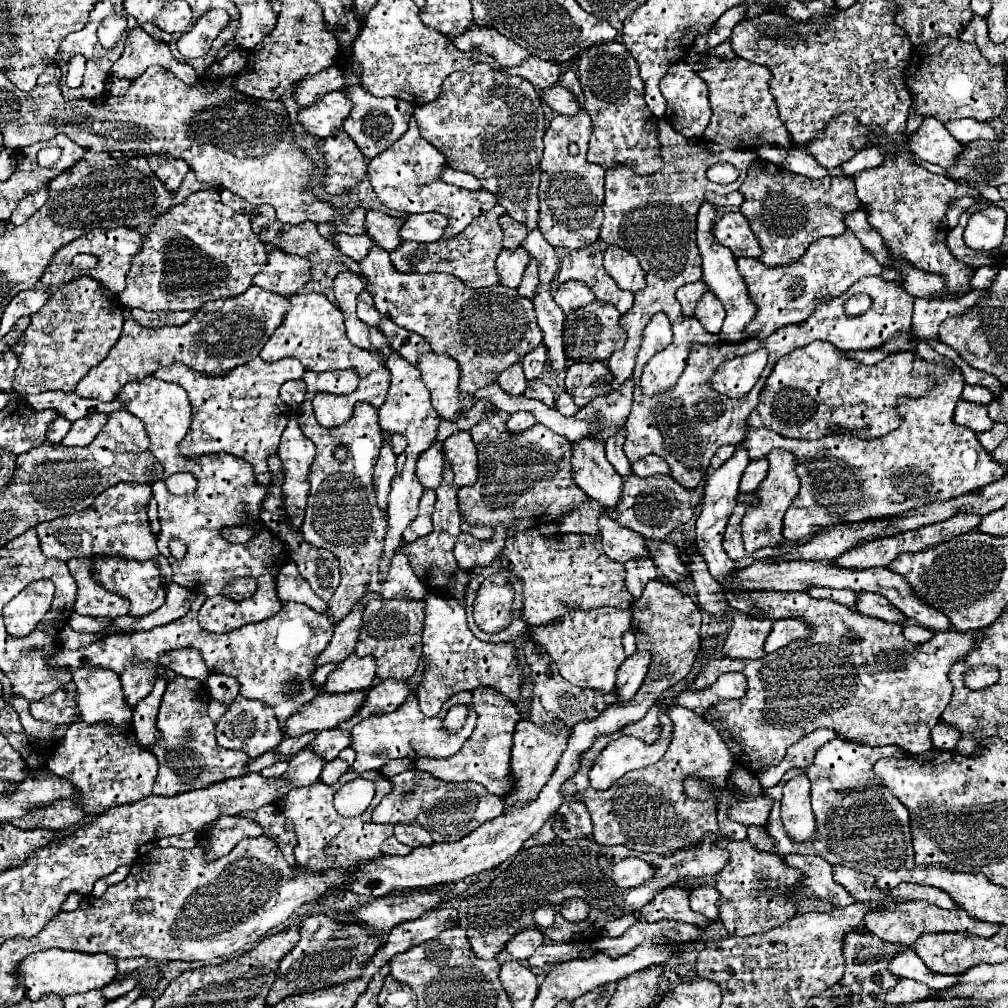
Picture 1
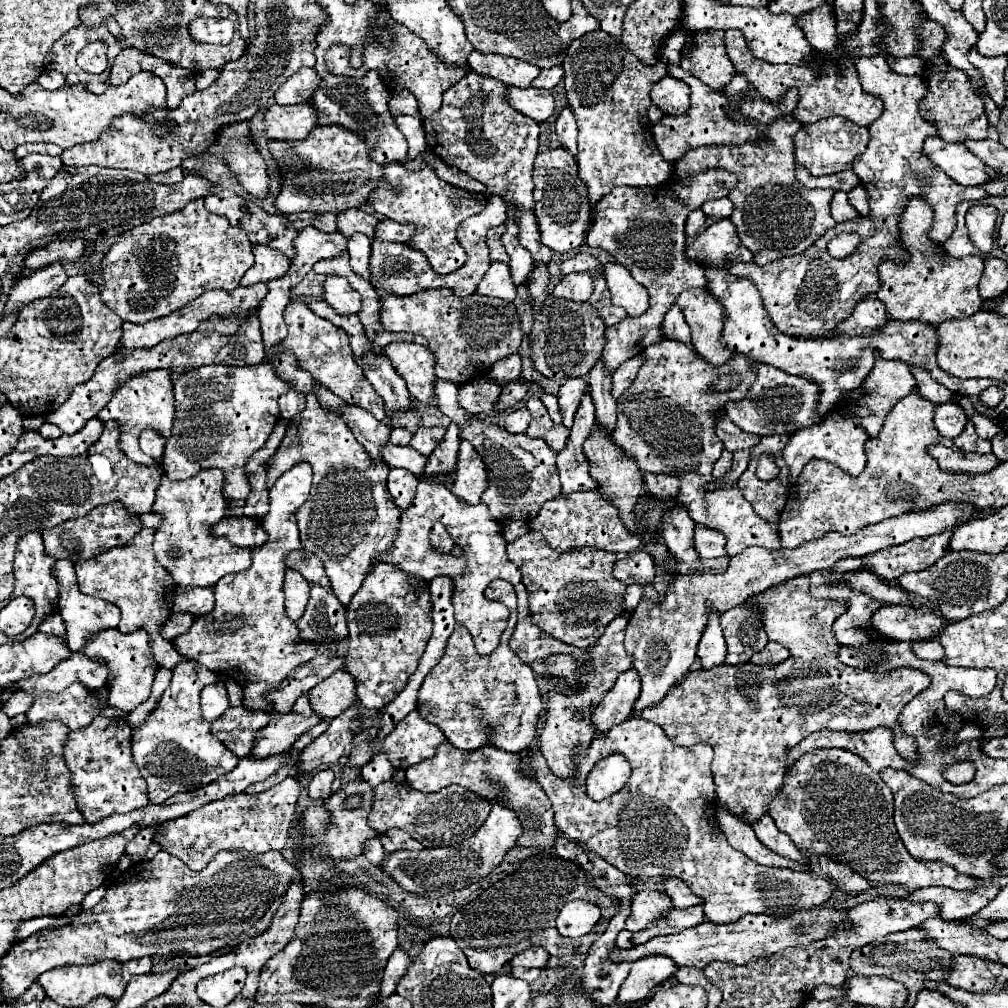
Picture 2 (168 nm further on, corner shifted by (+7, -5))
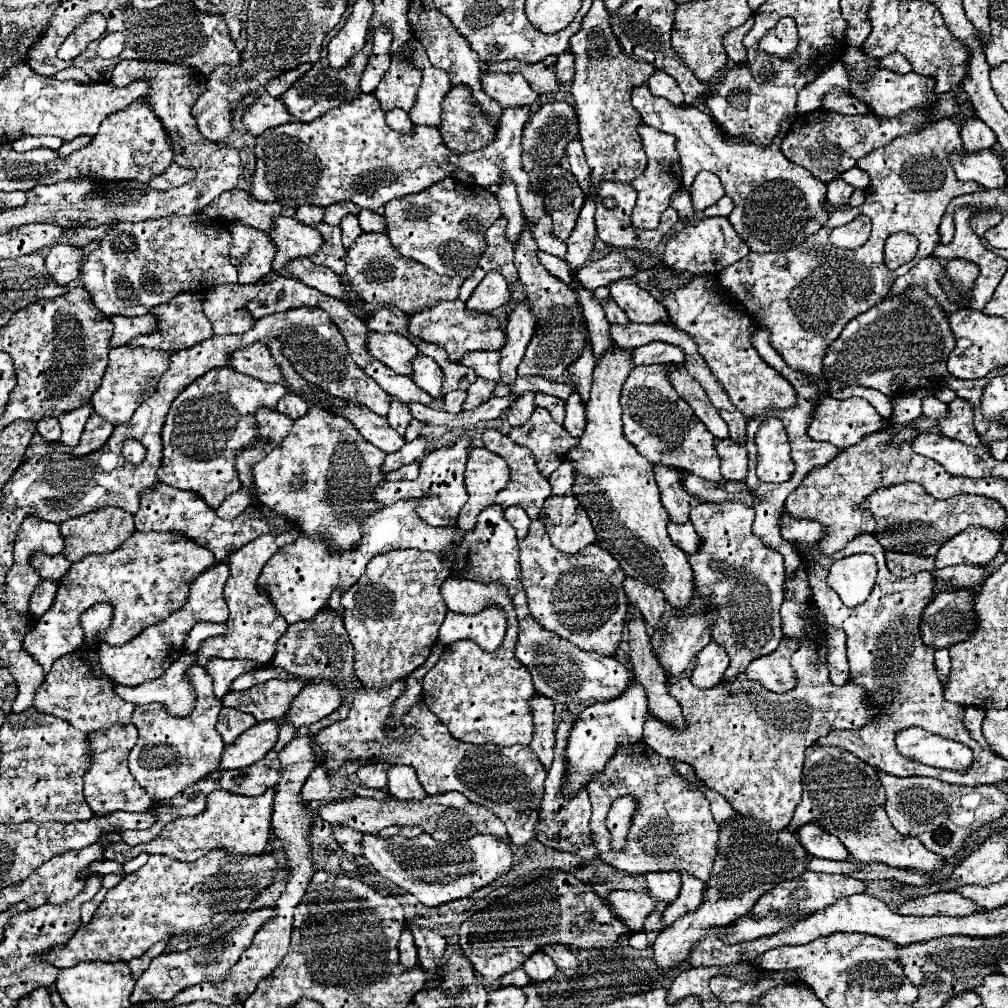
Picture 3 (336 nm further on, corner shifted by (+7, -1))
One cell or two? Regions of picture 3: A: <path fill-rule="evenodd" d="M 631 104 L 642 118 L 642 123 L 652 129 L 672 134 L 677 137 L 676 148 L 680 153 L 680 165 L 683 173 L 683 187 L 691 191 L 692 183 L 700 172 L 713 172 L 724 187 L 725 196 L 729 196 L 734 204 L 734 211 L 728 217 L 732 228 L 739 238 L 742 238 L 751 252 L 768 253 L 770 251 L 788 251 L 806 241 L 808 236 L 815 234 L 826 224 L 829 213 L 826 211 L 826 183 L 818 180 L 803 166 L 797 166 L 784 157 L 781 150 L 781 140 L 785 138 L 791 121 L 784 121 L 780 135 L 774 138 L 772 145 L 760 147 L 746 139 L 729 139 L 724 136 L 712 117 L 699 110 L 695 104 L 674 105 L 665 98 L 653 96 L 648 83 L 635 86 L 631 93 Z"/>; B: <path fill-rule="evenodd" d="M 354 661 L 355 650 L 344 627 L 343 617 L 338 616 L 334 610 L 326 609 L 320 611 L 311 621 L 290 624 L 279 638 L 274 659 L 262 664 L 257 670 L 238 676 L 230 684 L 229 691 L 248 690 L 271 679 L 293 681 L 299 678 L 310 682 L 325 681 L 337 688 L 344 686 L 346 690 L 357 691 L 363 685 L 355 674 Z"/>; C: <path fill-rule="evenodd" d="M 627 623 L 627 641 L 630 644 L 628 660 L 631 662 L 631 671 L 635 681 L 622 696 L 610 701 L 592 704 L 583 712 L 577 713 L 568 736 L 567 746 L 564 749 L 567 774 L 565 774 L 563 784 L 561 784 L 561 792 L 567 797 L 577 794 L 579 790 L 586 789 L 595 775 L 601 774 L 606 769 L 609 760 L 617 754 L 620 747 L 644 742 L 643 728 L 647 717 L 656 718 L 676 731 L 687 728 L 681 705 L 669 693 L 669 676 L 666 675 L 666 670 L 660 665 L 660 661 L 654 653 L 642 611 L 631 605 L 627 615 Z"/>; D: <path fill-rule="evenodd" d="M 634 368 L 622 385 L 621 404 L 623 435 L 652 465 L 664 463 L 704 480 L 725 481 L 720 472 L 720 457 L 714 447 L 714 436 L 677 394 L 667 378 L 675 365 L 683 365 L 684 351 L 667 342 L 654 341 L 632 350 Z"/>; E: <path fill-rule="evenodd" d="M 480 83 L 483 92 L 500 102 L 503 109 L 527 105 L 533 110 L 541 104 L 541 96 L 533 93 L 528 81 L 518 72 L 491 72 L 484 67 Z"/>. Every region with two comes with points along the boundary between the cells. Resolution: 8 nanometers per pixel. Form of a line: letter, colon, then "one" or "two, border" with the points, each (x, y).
A: one
B: two, border (269, 663), (291, 671), (299, 677)
C: two, border (634, 681), (637, 681), (643, 688), (649, 716)
D: two, border (674, 365), (672, 363), (650, 363), (634, 366)
E: one

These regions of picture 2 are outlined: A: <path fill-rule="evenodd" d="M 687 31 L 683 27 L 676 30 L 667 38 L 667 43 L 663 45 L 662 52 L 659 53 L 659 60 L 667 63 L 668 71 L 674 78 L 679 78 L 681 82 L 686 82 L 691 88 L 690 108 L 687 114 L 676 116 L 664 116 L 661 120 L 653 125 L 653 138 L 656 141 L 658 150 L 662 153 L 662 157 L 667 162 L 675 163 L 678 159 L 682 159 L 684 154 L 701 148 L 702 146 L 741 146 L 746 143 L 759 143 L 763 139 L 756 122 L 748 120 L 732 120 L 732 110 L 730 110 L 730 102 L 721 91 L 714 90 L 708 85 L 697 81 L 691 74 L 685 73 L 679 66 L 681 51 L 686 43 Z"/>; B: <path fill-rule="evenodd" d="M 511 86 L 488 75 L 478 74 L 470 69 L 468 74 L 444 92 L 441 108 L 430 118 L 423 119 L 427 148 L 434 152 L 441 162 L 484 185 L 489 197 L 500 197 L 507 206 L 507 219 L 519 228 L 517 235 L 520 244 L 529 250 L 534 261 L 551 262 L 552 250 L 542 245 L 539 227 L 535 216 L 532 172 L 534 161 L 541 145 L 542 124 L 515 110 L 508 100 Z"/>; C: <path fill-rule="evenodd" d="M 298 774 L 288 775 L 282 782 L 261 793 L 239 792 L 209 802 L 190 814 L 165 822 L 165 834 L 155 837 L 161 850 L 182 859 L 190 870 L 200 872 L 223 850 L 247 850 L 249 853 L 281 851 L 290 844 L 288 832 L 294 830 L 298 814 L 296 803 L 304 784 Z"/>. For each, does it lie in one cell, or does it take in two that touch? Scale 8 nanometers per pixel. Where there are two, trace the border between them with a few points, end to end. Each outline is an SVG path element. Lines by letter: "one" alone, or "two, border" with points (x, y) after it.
A: one
B: one
C: one

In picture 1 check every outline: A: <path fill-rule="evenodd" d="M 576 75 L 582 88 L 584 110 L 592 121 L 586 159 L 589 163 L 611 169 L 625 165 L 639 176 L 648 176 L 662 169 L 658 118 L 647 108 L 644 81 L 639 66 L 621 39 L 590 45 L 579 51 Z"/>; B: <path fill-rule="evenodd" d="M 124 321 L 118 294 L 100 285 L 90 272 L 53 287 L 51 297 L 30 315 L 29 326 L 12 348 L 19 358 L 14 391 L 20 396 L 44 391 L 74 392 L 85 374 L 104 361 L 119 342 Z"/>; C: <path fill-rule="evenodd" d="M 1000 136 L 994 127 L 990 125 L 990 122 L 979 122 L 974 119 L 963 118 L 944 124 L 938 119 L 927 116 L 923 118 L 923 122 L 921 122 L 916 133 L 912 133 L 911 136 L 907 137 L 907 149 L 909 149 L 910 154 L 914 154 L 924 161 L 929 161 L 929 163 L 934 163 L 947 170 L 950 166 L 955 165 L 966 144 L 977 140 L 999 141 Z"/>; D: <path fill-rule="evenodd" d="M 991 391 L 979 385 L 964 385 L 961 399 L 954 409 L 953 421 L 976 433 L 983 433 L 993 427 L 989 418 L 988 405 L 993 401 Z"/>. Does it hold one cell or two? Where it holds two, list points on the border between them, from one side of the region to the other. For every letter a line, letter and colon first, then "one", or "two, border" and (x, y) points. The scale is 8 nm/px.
A: one
B: one
C: two, border (945, 124), (946, 130), (963, 146)
D: two, border (961, 399), (983, 404), (987, 407)

